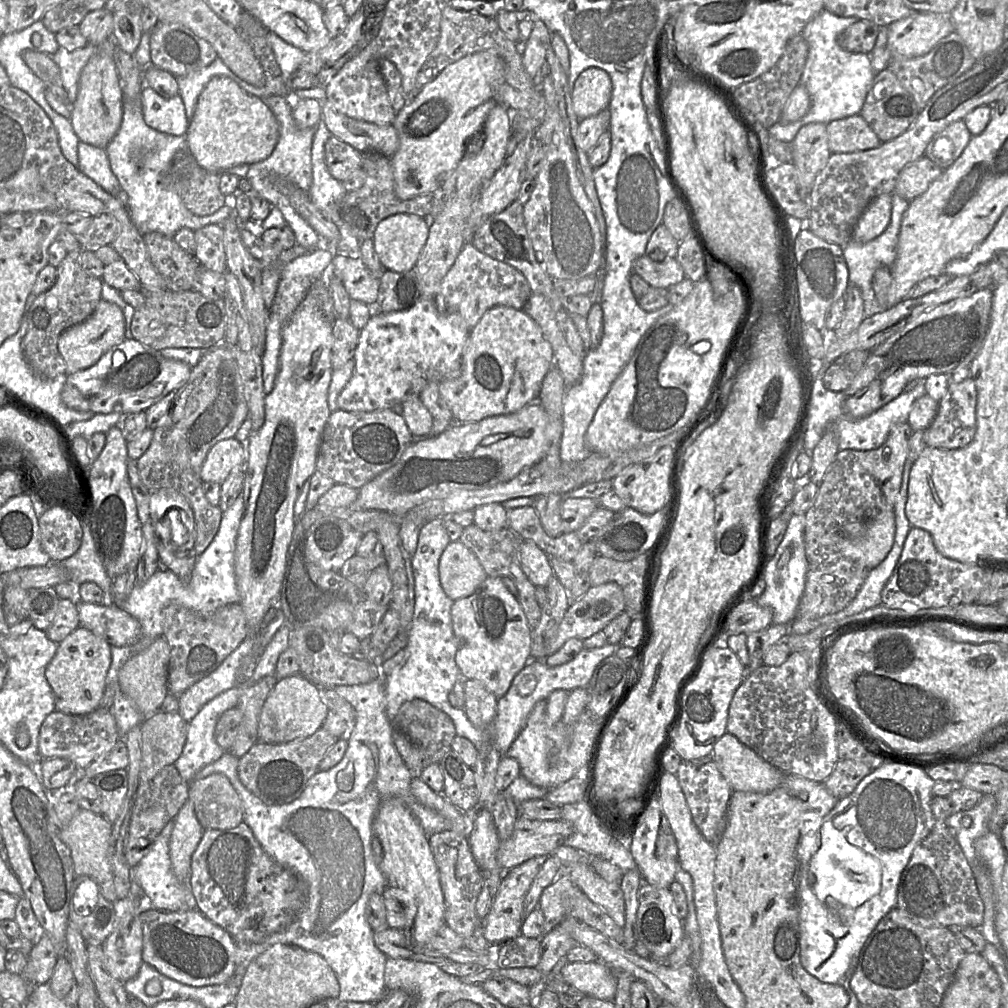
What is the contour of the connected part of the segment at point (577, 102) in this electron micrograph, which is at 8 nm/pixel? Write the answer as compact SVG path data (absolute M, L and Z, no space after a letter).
M589 67L580 73L572 88L573 110L580 120L592 117L608 108L611 95L609 74L601 68Z

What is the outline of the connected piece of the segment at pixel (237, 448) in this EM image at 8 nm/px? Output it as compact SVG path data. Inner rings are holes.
M233 437L219 441L208 451L201 480L221 485L235 467L245 467L245 447Z

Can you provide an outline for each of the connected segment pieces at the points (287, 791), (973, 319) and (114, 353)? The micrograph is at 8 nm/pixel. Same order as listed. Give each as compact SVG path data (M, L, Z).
M320 727L314 734L307 738L296 739L282 744L265 744L257 742L243 755L238 764L238 775L243 785L266 805L283 805L297 799L305 789L309 779L318 772L318 766L327 751L339 738L331 735Z
M993 288L941 304L920 314L904 328L875 347L845 390L845 413L862 418L898 397L911 380L925 380L932 374L946 374L970 366L987 335L992 309Z
M124 341L101 356L93 366L67 376L61 391L62 402L77 411L94 414L130 414L145 411L189 379L192 368L185 362L168 359L139 341Z

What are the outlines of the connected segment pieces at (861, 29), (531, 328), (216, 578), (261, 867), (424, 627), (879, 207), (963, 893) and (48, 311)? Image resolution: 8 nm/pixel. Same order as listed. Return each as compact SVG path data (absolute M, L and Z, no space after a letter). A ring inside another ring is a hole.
M857 20L837 38L838 44L846 51L870 54L875 47L880 26L869 20Z
M495 306L487 310L470 331L462 354L460 375L439 382L439 393L450 408L454 422L478 422L515 413L538 400L542 381L553 366L553 349L537 323L523 309Z
M242 490L232 506L222 513L219 530L210 545L196 558L188 584L184 584L174 572L160 568L144 585L135 585L122 603L121 608L139 621L141 633L134 644L122 647L111 646L112 661L106 675L106 687L112 688L115 692L109 711L115 718L121 739L124 739L132 728L140 725L145 717L141 715L134 702L121 692L119 671L129 658L145 650L155 639L163 637L163 609L170 603L177 603L202 616L209 616L218 608L240 602L234 568L234 553L242 519L243 502Z
M243 822L228 830L204 830L191 858L190 888L197 910L243 943L257 943L286 929L308 898L306 884L270 857Z
M443 518L426 522L419 531L417 546L411 557L414 578L414 609L408 629L408 657L405 664L385 678L386 715L392 723L401 705L409 700L420 699L447 714L454 725L456 736L466 738L479 749L484 735L468 720L463 709L453 708L448 701L449 693L461 673L455 662L458 641L453 633L451 606L453 602L444 593L439 579L439 560L451 542L443 525Z
M892 194L876 197L858 219L852 241L865 243L881 235L891 220Z
M934 796L931 809L935 825L931 833L913 850L900 878L895 908L912 922L926 928L980 928L984 919L984 907L973 872L960 845L946 825L946 819L952 814L949 798Z
M81 244L81 248L67 253L57 267L54 285L37 296L28 312L28 329L21 350L29 367L42 378L65 374L66 364L58 351L58 339L66 329L85 321L102 299L102 279L86 273L80 265L82 249Z

